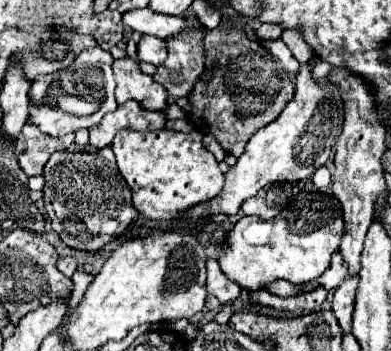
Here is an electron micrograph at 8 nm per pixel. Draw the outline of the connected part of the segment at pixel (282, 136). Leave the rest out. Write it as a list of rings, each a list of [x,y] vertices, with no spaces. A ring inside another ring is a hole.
[[[311,61],[301,65],[297,73],[293,99],[287,103],[287,107],[275,121],[261,127],[251,137],[251,141],[245,147],[245,153],[225,173],[225,187],[221,189],[221,195],[217,195],[217,199],[199,203],[197,207],[191,207],[187,211],[189,221],[199,221],[199,217],[209,213],[235,215],[241,203],[253,197],[261,187],[265,187],[265,183],[301,181],[313,175],[321,165],[327,163],[331,155],[335,139],[341,133],[341,115],[341,91],[335,91],[335,87],[329,81],[315,81],[311,75]]]

